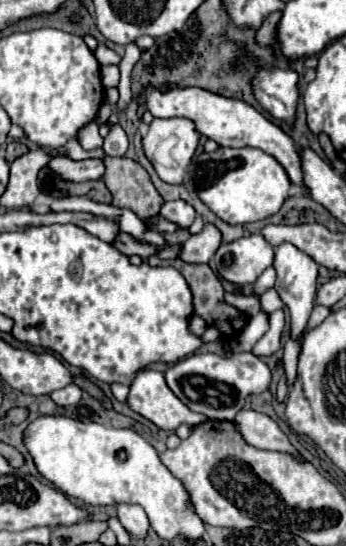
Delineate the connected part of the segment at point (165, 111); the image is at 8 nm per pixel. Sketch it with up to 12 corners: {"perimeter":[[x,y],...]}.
{"perimeter":[[149,87],[153,117],[191,119],[219,147],[257,147],[303,193],[293,139],[245,101]]}

